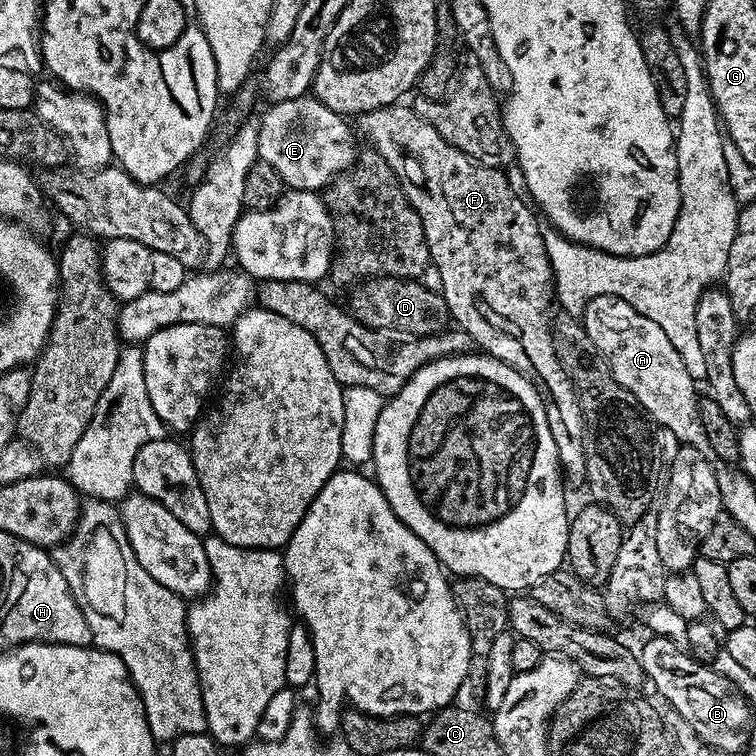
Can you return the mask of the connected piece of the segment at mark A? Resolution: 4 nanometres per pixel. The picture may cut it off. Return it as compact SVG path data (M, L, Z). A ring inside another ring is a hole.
M599 296L591 300L584 307L582 323L586 334L590 334L590 342L594 342L594 346L610 366L616 381L626 390L630 390L634 398L638 398L645 413L659 427L669 428L680 439L681 445L697 448L703 456L711 457L710 442L706 442L706 430L702 430L700 405L698 395L696 396L697 381L693 380L692 375L686 370L678 350L674 350L674 345L670 343L670 338L666 338L666 330L662 330L658 322L646 318L646 314L634 310L630 302L622 302L622 298L617 296Z

